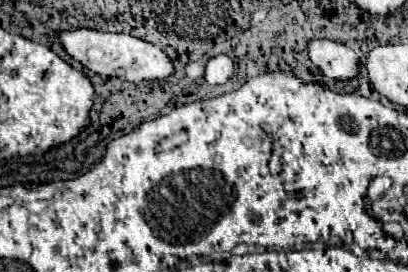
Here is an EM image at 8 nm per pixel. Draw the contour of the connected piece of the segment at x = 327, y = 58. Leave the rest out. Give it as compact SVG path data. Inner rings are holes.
M309 40L307 44L311 62L321 68L327 78L349 80L359 74L359 56L345 44L333 40Z

